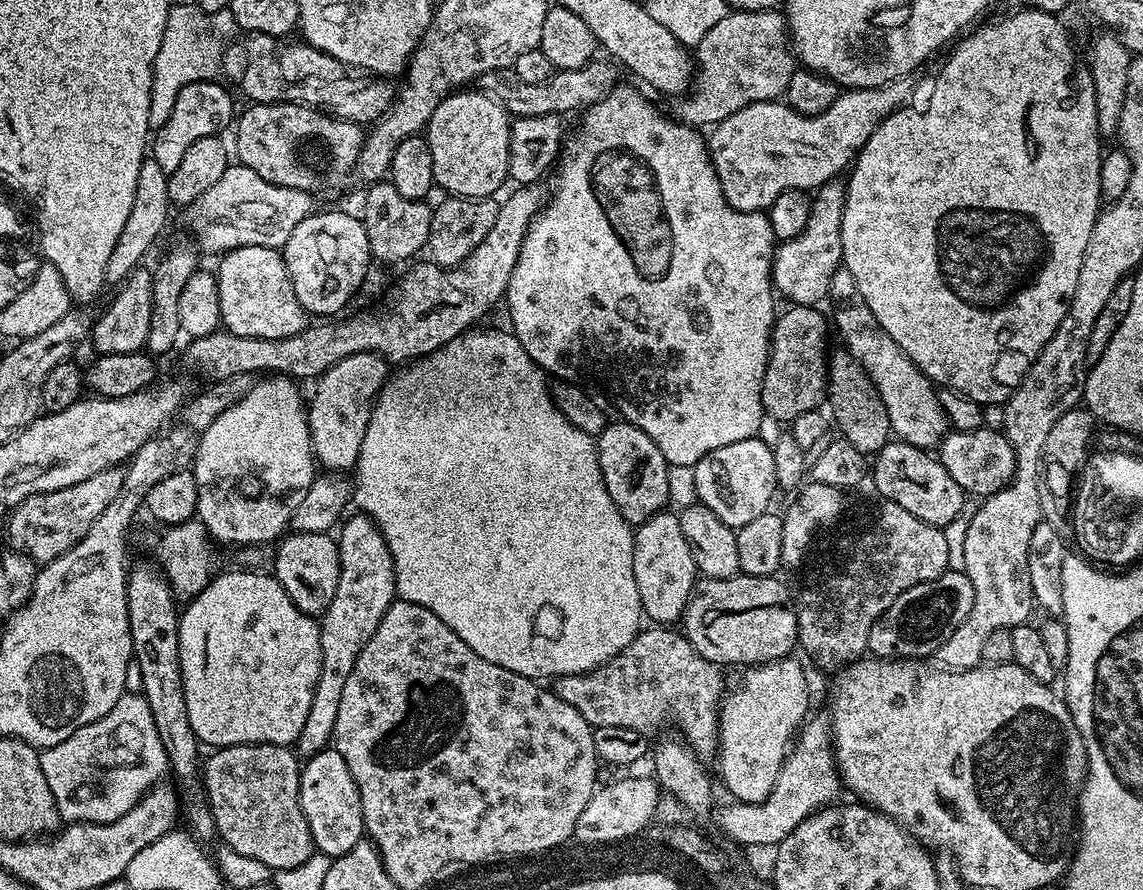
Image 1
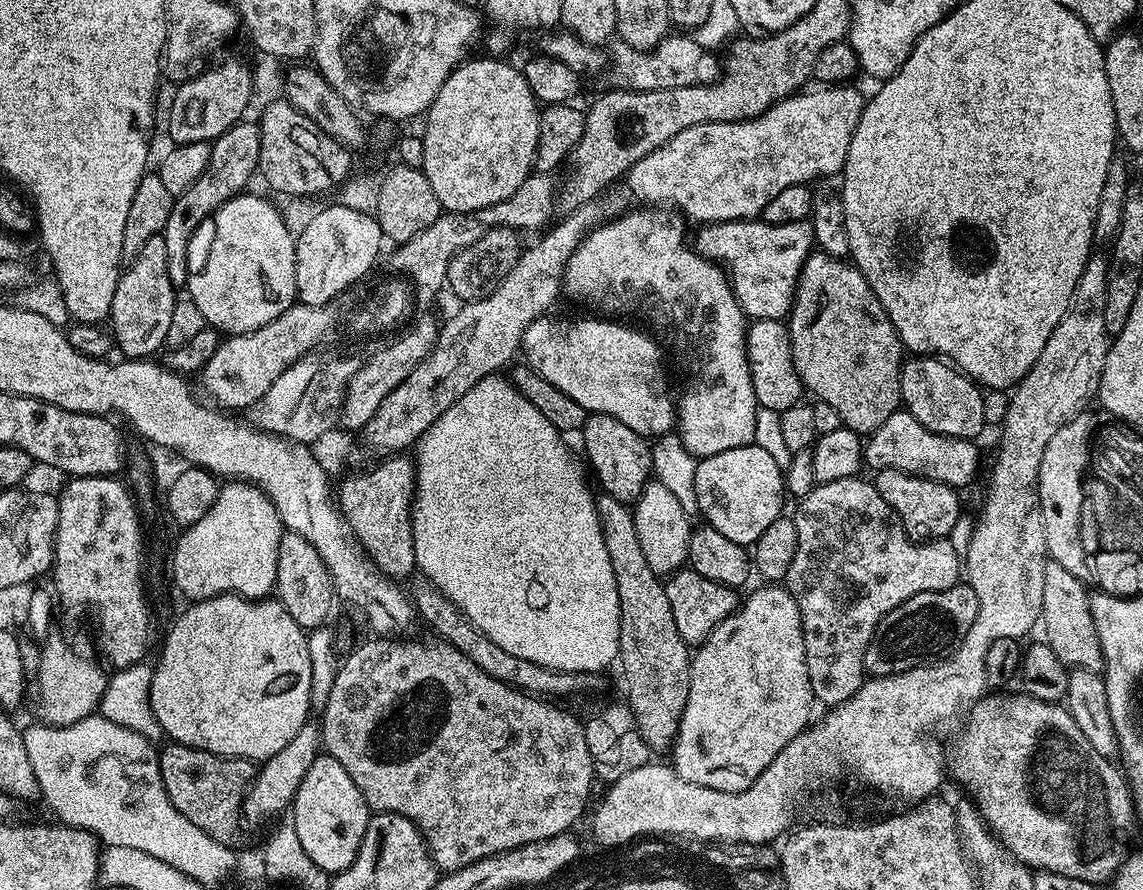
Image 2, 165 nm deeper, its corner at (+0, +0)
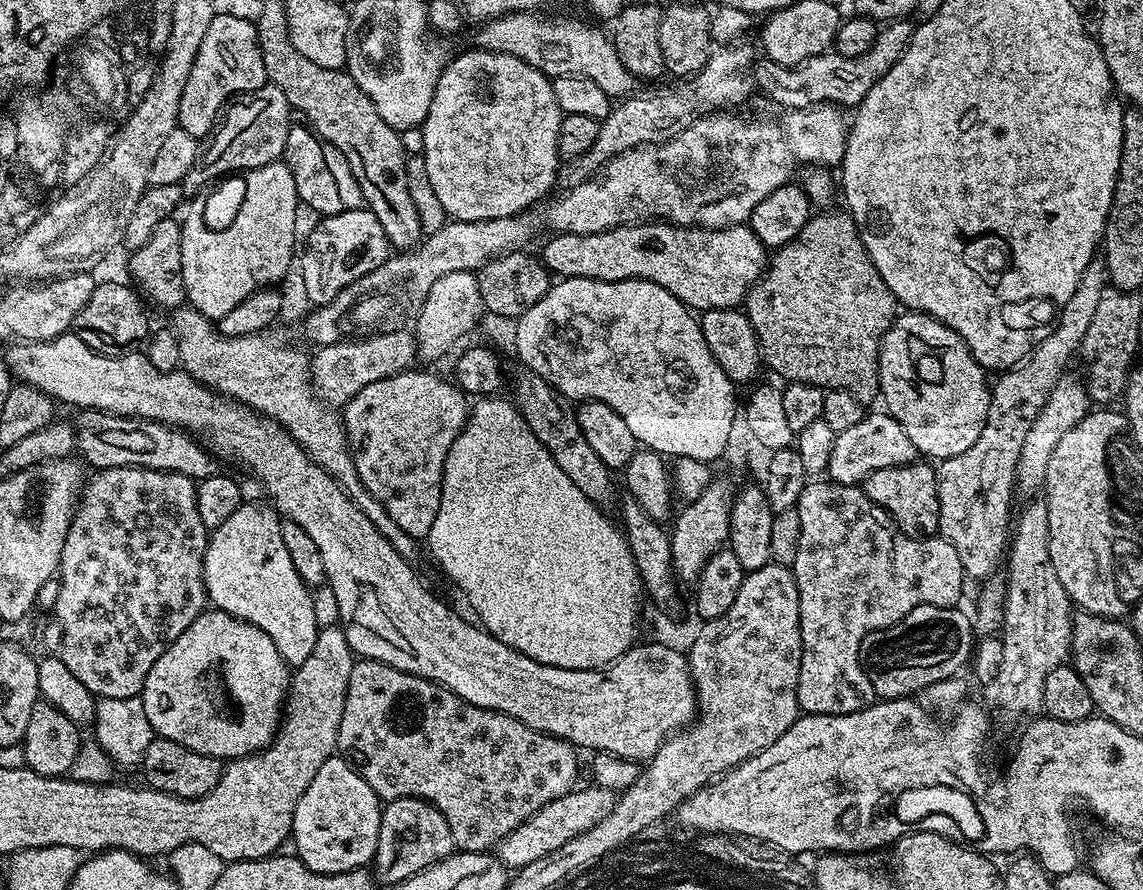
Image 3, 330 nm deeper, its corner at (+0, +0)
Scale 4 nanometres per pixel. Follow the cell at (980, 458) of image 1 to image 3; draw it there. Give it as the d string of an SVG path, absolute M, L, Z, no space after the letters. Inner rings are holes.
M869 411L850 430L842 430L834 438L834 450L830 453L828 463L827 479L834 484L863 485L865 478L874 474L874 470L886 470L894 466L906 466L915 464L918 453L914 442L906 435L906 430L898 426L898 422L887 411Z

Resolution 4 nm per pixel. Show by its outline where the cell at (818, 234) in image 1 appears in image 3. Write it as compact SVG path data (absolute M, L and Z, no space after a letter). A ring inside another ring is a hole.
M667 222L619 224L598 234L555 235L544 244L542 263L553 277L594 278L595 280L649 280L674 294L689 309L736 308L743 305L748 291L764 274L770 259L769 249L754 235L748 224L729 228L690 228Z

